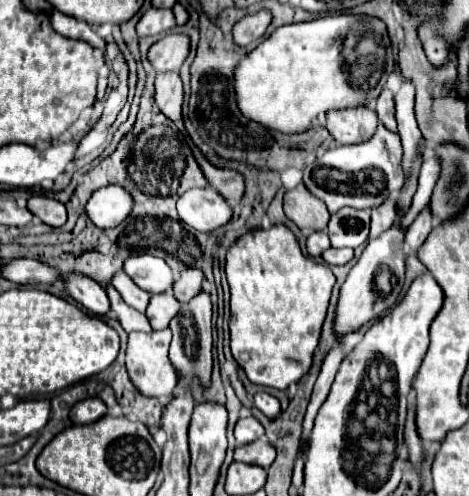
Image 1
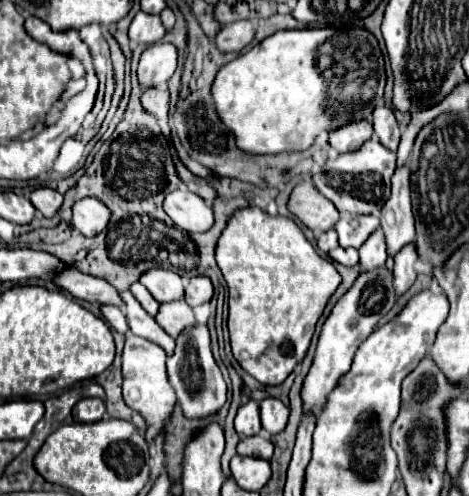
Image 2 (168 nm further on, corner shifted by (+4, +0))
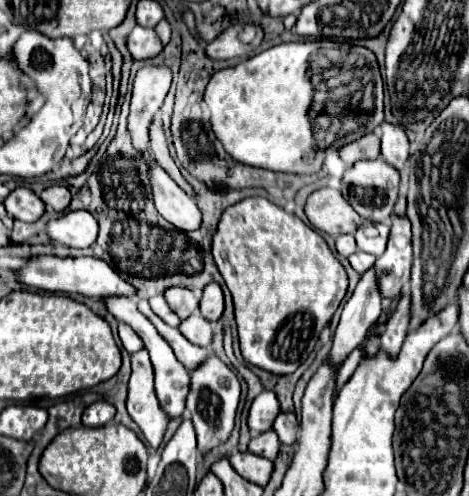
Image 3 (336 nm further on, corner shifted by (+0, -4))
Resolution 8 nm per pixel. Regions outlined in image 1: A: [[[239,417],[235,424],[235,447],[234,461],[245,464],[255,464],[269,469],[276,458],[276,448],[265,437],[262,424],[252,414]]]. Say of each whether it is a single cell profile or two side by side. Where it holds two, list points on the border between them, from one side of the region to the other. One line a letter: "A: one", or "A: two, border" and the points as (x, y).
A: two, border (264, 436), (250, 442), (237, 445)

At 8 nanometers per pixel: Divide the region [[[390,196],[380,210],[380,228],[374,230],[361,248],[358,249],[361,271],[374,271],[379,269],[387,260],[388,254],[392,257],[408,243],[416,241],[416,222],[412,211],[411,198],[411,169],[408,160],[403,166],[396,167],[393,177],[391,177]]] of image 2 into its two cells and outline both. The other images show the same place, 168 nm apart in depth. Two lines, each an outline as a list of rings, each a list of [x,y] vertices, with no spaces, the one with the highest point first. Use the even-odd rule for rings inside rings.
[[[409,160],[403,166],[396,167],[390,181],[390,196],[380,210],[380,227],[384,233],[387,252],[394,257],[396,252],[400,252],[401,248],[416,241]]]
[[[381,227],[369,235],[366,242],[358,249],[358,252],[360,255],[358,264],[361,271],[374,271],[374,269],[379,269],[385,265],[388,252]]]

